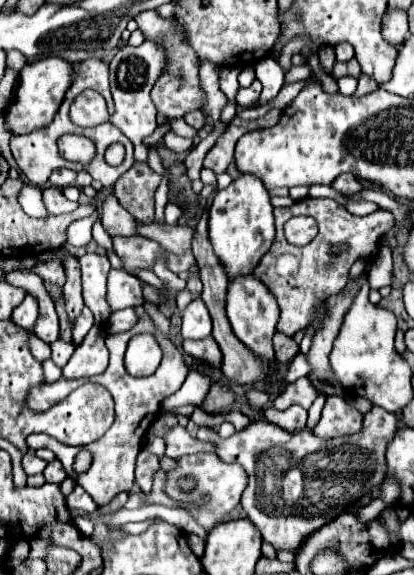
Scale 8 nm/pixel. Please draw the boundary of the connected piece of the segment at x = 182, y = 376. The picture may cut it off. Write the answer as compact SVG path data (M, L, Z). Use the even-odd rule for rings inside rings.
M140 310L140 322L130 330L130 332L122 332L122 334L110 334L106 338L106 346L110 350L110 364L106 368L106 372L102 372L100 376L96 378L78 378L78 380L66 380L66 378L60 378L58 382L54 384L42 384L42 386L34 386L28 394L28 406L36 412L42 412L42 410L48 410L50 406L54 406L56 402L60 402L62 398L66 398L72 390L76 390L78 386L94 380L102 386L106 386L106 390L112 394L114 402L116 402L116 420L112 424L112 428L96 442L88 444L86 448L92 452L94 456L94 462L90 466L90 470L86 474L74 474L72 470L72 464L74 464L74 456L78 454L78 446L66 446L62 442L58 442L56 438L48 436L48 434L32 434L28 436L28 446L38 450L38 448L48 448L56 454L56 458L62 462L66 474L74 476L74 480L92 496L92 500L96 502L98 508L106 508L112 498L120 492L130 492L132 490L132 484L134 484L134 466L136 466L136 456L138 452L142 450L142 440L144 440L144 434L148 430L148 426L156 420L160 408L162 408L162 400L168 398L170 394L174 394L182 382L186 380L186 374L188 374L188 368L184 364L184 358L182 358L182 352L168 340L164 338L152 324L152 320L148 318L148 314L144 310ZM134 334L152 334L156 336L160 348L162 348L162 362L160 362L160 368L156 370L156 374L148 376L148 378L132 378L126 370L124 370L124 352L126 352L126 344L128 340L134 336Z

